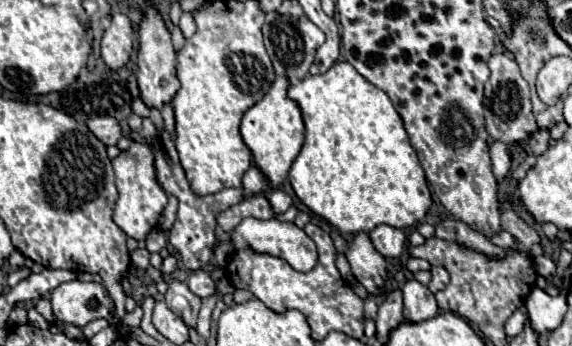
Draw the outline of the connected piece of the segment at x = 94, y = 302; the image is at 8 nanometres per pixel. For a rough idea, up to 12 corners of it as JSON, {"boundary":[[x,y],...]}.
{"boundary":[[72,280],[50,294],[54,314],[74,326],[108,318],[102,282]]}

